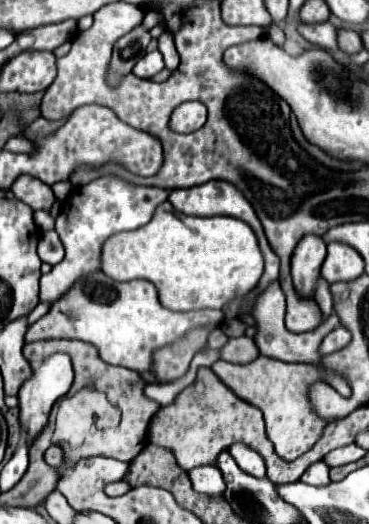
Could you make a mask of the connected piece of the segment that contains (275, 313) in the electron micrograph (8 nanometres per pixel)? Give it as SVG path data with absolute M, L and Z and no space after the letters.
M273 282L273 286L269 286L269 290L263 291L253 303L253 316L257 320L257 336L255 336L255 342L259 346L259 352L263 356L269 356L269 358L277 358L277 360L283 360L283 362L305 362L305 364L313 364L319 368L319 372L323 374L325 382L331 384L341 396L349 398L351 396L351 388L349 388L349 382L343 374L331 370L331 368L325 368L323 366L323 354L319 352L319 346L321 346L321 340L329 334L333 329L340 325L337 314L331 314L325 320L323 326L319 326L315 332L309 332L309 334L293 334L285 328L283 319L286 312L286 298L279 286L279 282Z

